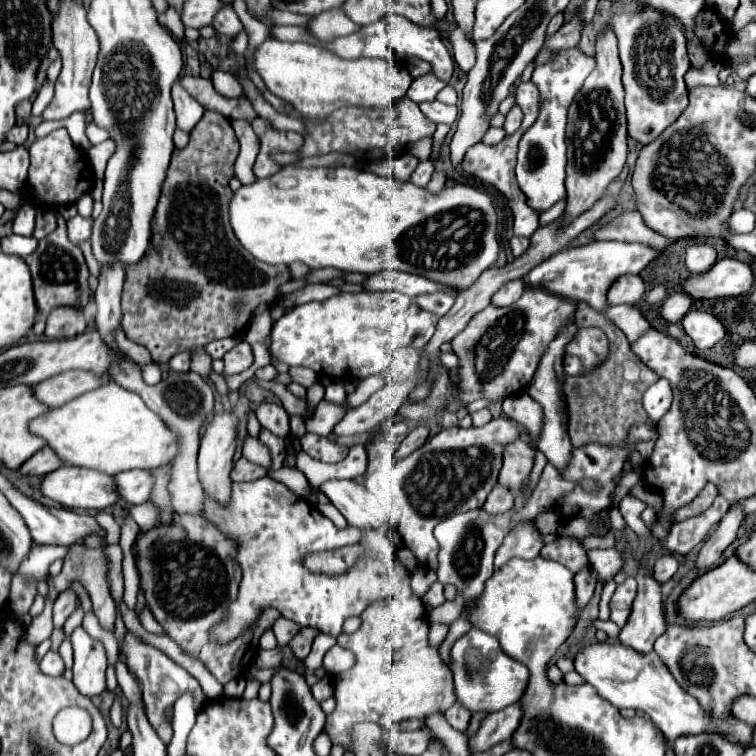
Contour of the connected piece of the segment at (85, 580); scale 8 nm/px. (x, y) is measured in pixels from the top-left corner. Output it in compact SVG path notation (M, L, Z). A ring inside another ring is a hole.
M79 539L75 545L69 547L69 553L63 561L63 569L57 576L47 579L47 582L53 583L58 593L69 588L70 584L74 581L79 581L85 591L91 597L93 603L93 611L101 623L101 627L105 627L107 631L113 631L113 623L115 623L115 601L111 597L111 589L109 589L109 579L107 579L107 557L105 557L105 543L91 549L85 545L85 539Z

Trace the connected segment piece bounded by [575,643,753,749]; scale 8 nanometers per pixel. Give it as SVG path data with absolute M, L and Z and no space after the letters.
M597 643L577 653L575 669L587 683L597 689L603 699L607 699L617 709L631 707L635 711L647 713L651 721L665 733L669 743L683 735L717 733L723 735L729 743L737 743L743 749L753 747L753 725L731 715L717 719L707 713L699 705L699 701L673 679L667 665L663 665L661 657L655 651L645 655L635 649L623 647L621 643Z

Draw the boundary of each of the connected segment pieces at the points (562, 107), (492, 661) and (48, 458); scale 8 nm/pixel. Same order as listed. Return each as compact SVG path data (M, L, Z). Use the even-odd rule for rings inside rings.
M579 47L561 49L553 53L553 59L535 67L533 83L539 89L539 115L535 123L523 133L517 153L517 181L521 191L527 195L529 205L545 211L553 203L566 196L565 178L567 164L567 109L575 95L581 91L583 81L595 69L595 59L579 51Z
M469 629L461 639L457 639L451 649L451 659L457 701L469 711L499 711L519 701L525 693L529 669L505 655L499 647L499 641L481 629Z
M43 447L41 451L37 451L31 459L27 459L19 471L25 475L47 475L55 469L59 469L63 463L59 461L59 457L55 457L55 453L49 447Z

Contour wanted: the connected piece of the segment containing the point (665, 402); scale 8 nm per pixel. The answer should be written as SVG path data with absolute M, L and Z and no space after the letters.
M659 379L653 383L645 395L642 403L648 416L655 422L658 422L670 409L673 401L673 392L669 387L669 381Z

